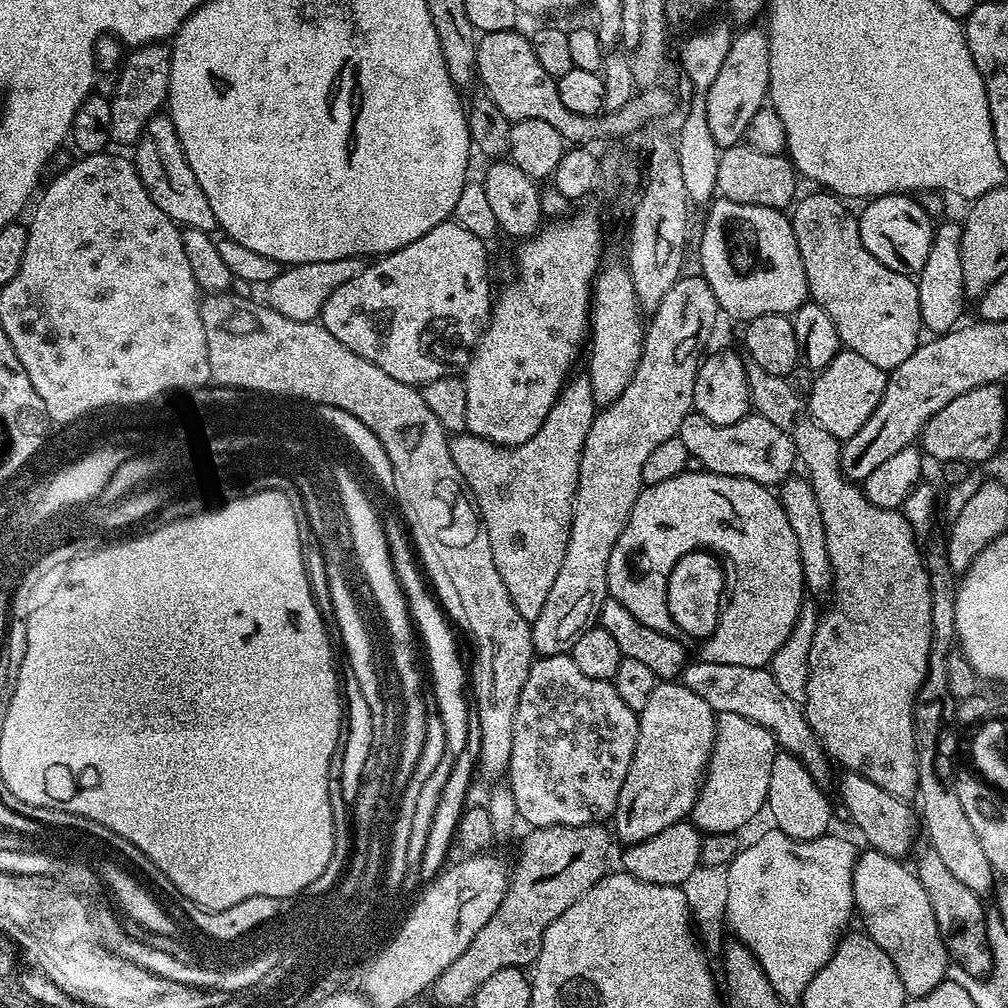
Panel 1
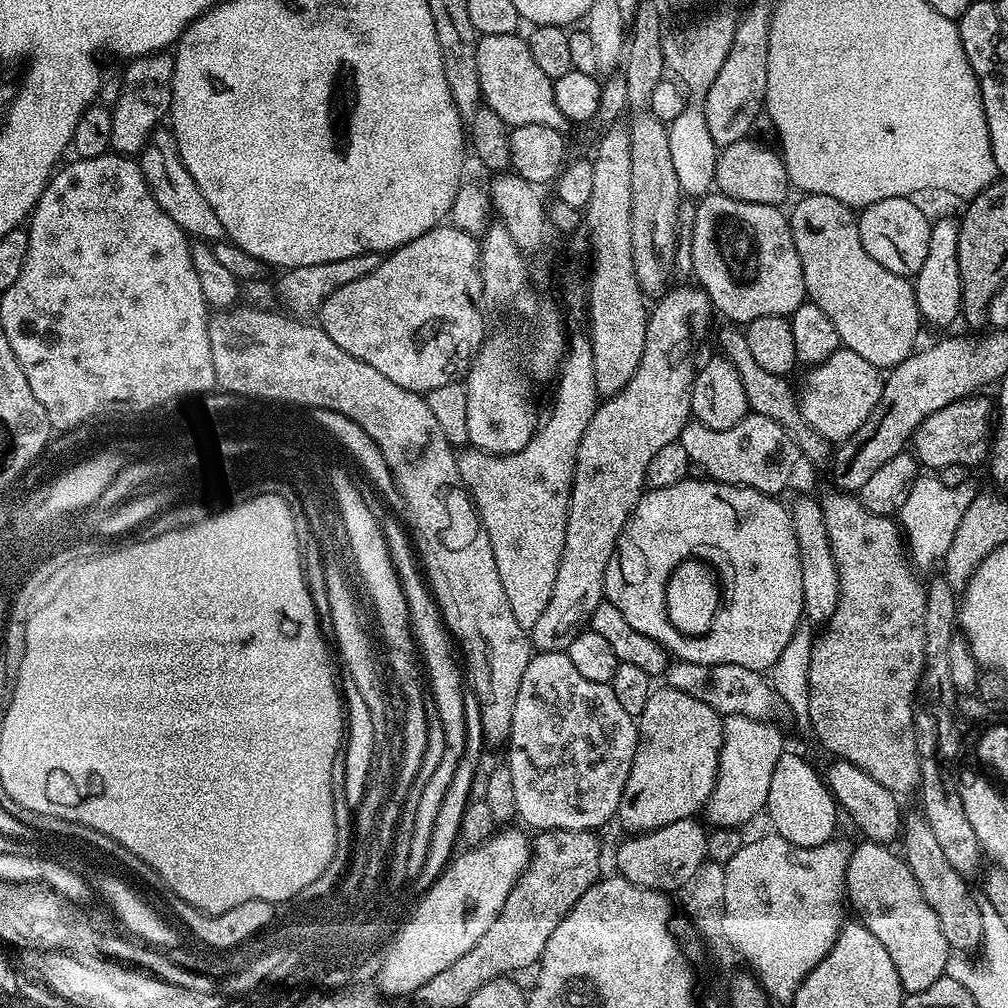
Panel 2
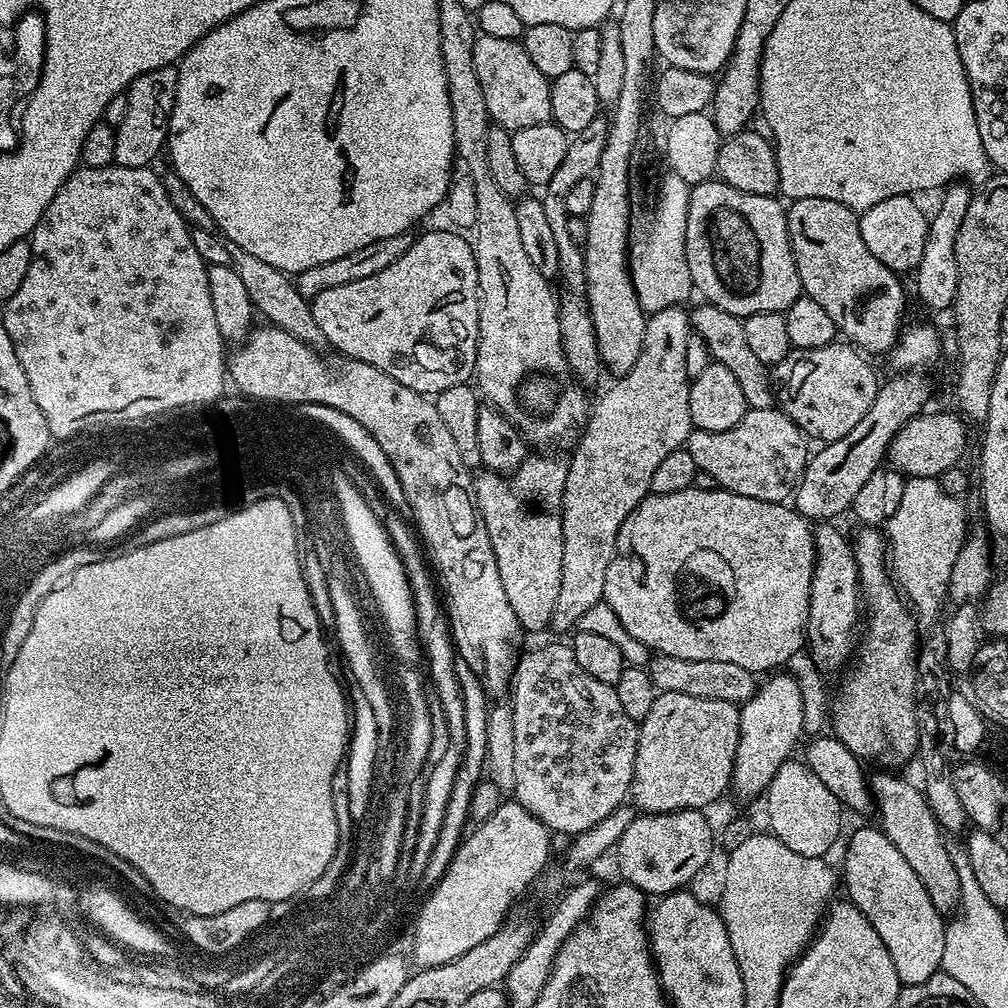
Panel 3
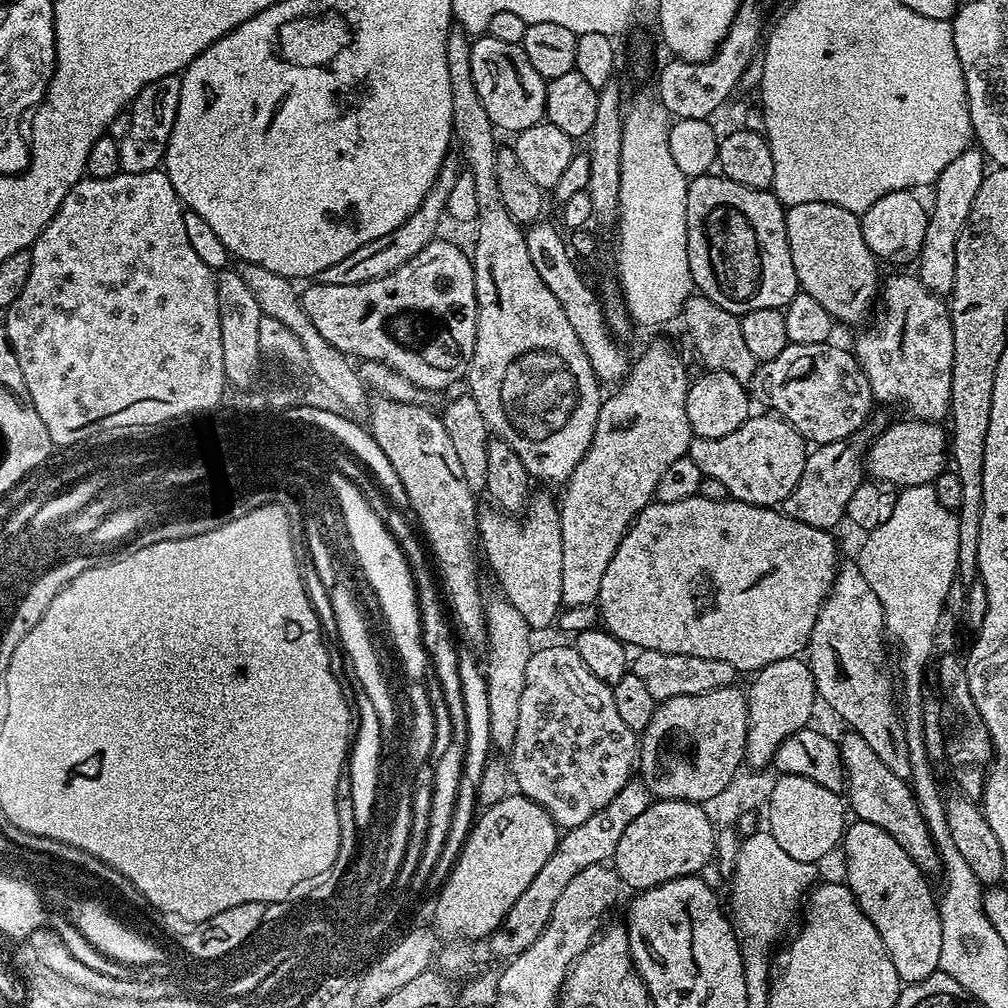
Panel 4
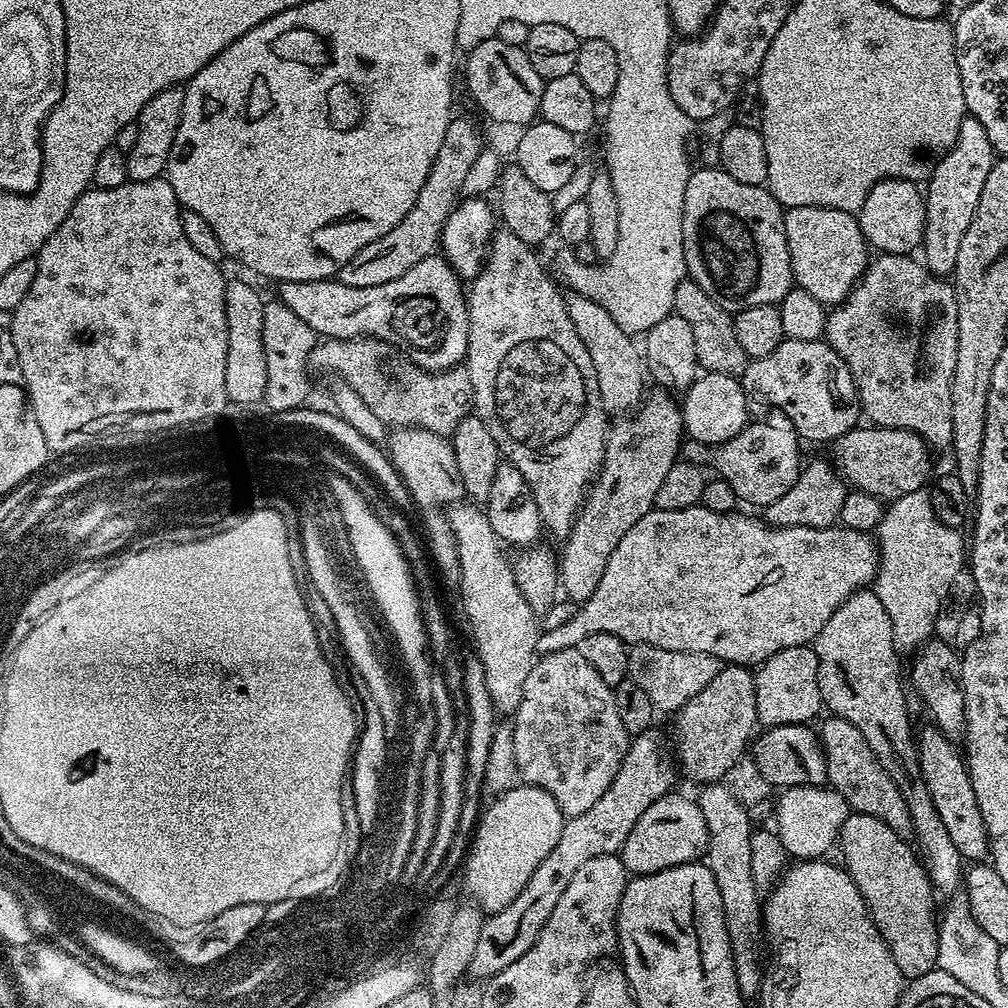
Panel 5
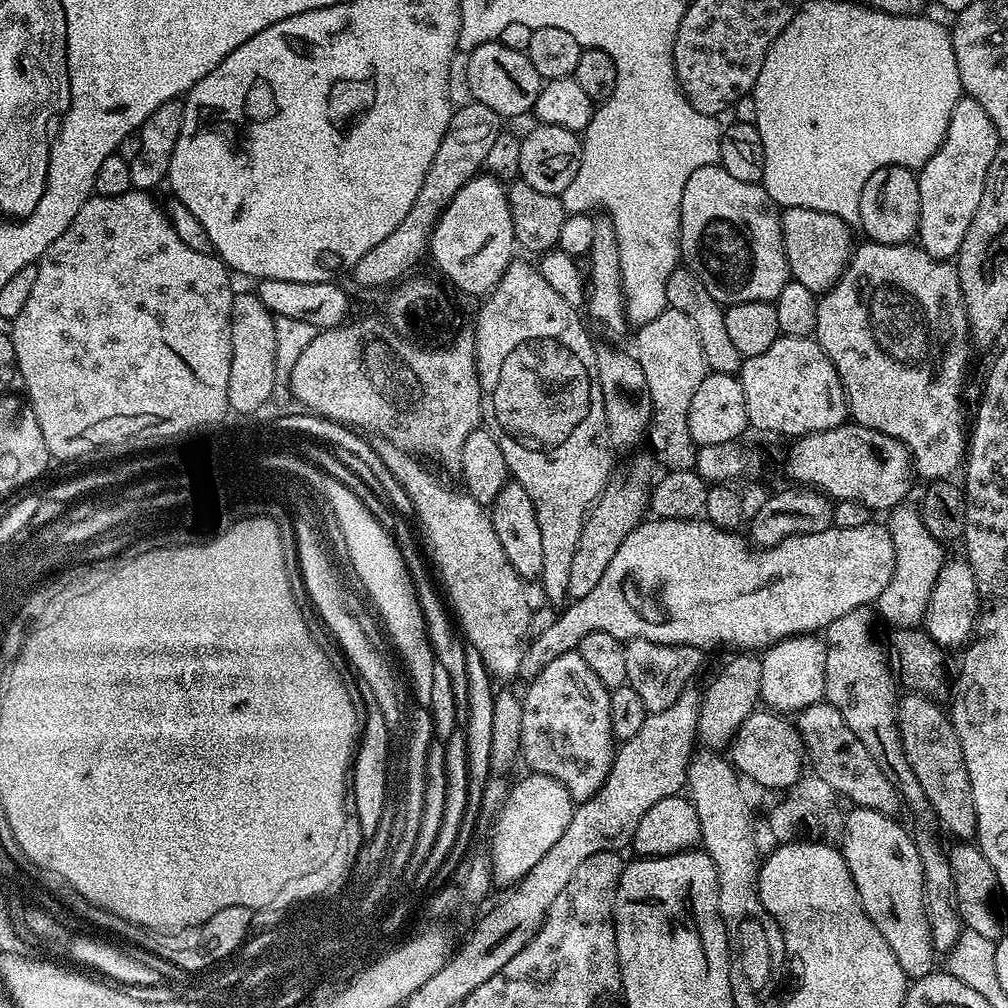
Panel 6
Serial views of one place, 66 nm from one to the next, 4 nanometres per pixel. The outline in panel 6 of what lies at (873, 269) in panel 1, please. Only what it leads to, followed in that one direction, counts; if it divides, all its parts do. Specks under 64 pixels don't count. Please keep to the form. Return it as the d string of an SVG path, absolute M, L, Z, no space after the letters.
M805 208L783 209L780 229L784 239L784 253L788 259L791 279L802 282L806 290L823 294L830 291L840 280L840 275L852 259L854 243L853 229L842 218L826 214L822 210Z

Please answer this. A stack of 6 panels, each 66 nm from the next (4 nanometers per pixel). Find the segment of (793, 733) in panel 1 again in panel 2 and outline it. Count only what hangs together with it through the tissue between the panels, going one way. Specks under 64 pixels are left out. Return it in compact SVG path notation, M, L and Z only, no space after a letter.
M676 660L667 665L666 684L674 690L680 690L693 698L698 698L699 701L706 703L724 716L764 718L769 715L768 711L772 708L772 700L774 701L771 683L761 673L746 670L746 666L730 666L729 664L702 666L698 662Z

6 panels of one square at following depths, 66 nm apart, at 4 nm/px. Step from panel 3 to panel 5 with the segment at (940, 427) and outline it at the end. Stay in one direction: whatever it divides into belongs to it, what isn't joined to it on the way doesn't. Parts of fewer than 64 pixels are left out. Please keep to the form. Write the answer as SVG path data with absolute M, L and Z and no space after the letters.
M867 427L852 428L831 445L834 467L845 481L855 491L874 494L885 502L894 501L902 495L910 494L911 491L923 489L933 475L933 453L924 443L924 439L917 432L901 428Z

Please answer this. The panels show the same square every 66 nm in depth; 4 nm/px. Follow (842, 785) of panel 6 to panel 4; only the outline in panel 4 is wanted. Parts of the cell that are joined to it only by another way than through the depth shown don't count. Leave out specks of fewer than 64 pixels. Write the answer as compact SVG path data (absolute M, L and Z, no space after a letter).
M851 730L845 731L844 737L839 737L840 761L844 767L844 782L846 785L846 804L851 815L857 820L874 822L874 826L882 826L910 858L925 874L941 871L941 859L935 846L935 840L931 837L931 832L926 824L926 819L922 816L922 810L912 790L909 781L898 778L894 770L889 770L870 750L866 738L862 738L858 733Z

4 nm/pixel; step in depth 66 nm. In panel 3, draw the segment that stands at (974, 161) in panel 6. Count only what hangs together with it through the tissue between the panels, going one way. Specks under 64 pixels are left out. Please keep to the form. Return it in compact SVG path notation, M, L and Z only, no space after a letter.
M952 182L943 189L944 201L936 208L936 213L931 213L928 222L928 233L926 234L926 247L922 250L922 262L914 270L916 276L916 292L920 300L928 308L940 312L943 308L951 309L956 302L956 291L958 290L958 262L954 254L954 246L958 242L958 230L962 230L962 218L966 218L966 206L970 206L973 189L964 182Z

